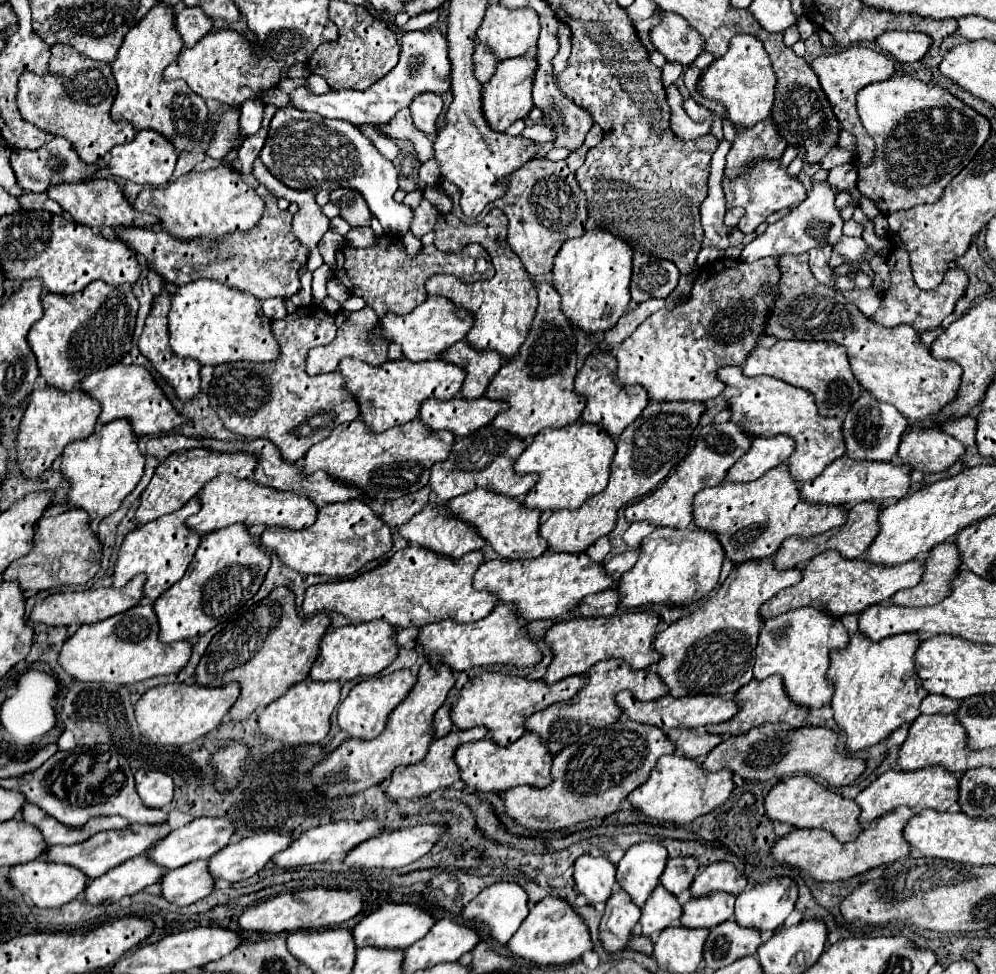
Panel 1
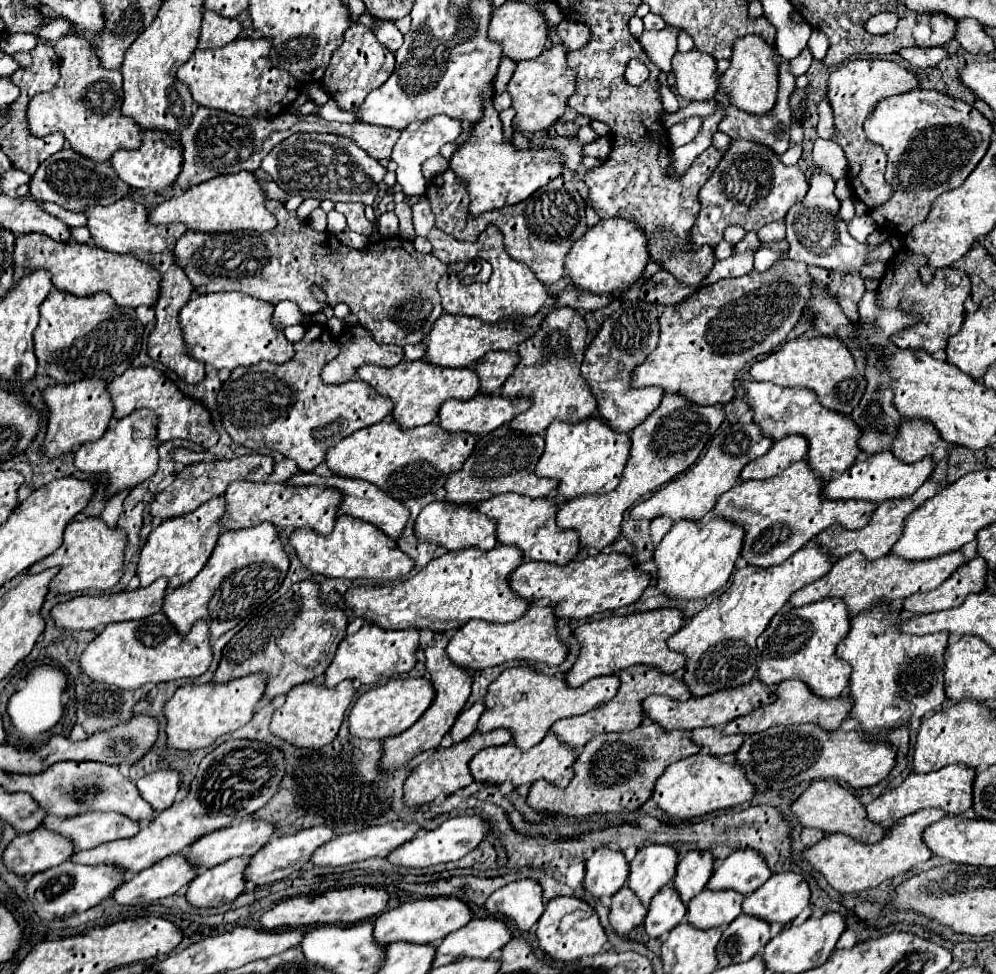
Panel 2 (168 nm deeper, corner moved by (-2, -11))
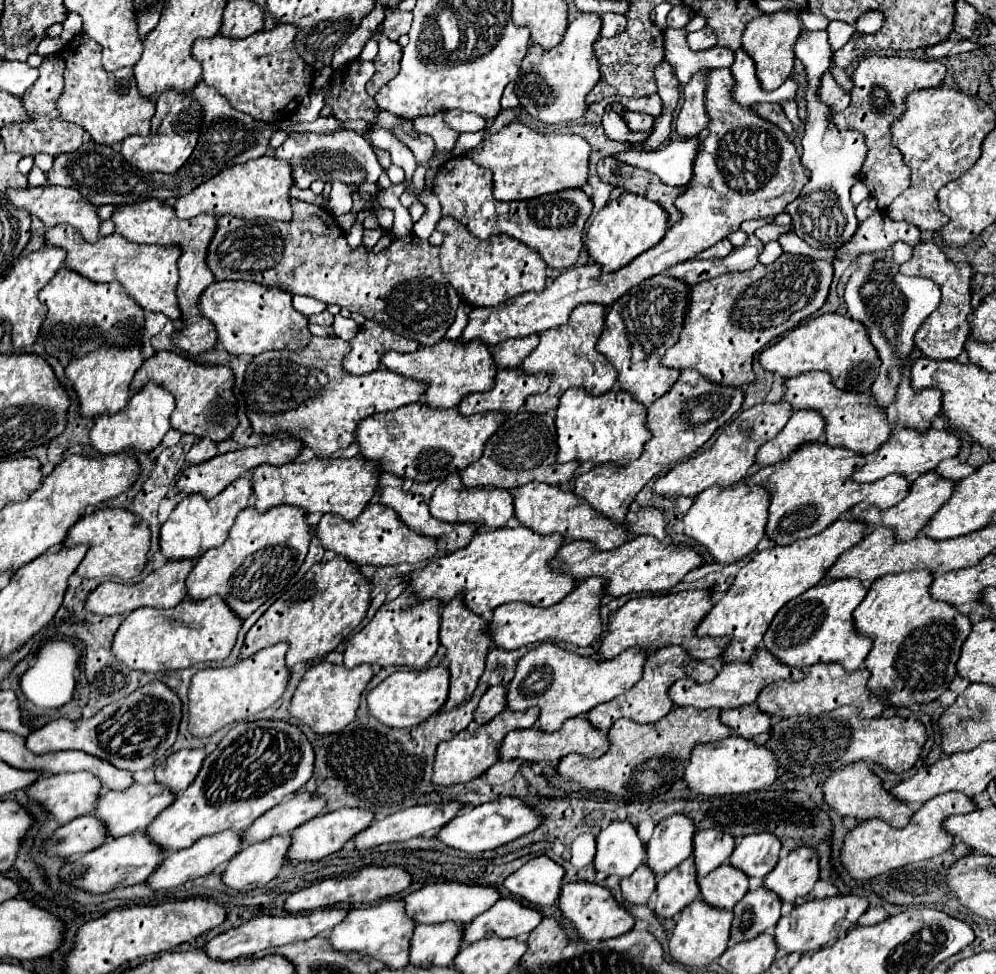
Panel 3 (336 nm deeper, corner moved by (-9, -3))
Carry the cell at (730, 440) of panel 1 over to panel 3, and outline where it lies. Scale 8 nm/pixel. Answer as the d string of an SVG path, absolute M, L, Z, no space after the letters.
M784 401L760 403L760 405L754 405L746 411L742 411L734 421L730 421L724 427L724 431L718 435L718 439L714 441L714 445L708 451L698 453L698 455L678 463L666 475L658 477L654 483L654 493L660 497L664 497L664 495L692 497L692 495L698 495L698 493L710 489L712 485L720 485L722 489L726 489L726 487L740 483L746 477L748 469L754 465L756 451L762 447L762 443L776 437L784 429L790 415L792 413L788 413L788 405L784 405Z

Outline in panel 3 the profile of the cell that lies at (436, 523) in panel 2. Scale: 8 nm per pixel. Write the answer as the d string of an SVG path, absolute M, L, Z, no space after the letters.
M448 475L430 499L432 517L446 523L476 523L486 529L502 529L514 515L512 495L506 489L464 489L458 475Z

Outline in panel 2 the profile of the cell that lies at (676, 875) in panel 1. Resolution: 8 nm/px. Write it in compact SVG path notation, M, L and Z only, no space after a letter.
M689 851L677 865L675 873L675 889L679 891L681 899L687 903L697 893L701 893L713 873L715 857L709 851Z

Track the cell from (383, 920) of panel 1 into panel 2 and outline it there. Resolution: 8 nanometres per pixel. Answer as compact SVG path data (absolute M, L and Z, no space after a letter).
M433 897L433 899L419 899L399 905L397 909L383 911L375 921L375 939L383 945L393 941L409 941L409 943L423 943L435 945L461 927L465 927L473 919L471 907L455 897Z

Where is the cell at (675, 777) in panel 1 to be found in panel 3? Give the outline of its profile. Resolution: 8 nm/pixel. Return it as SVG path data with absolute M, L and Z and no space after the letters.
M726 737L722 741L714 743L702 743L696 745L690 753L688 765L684 769L684 781L692 793L700 793L706 797L720 797L730 793L750 793L760 791L764 787L770 787L778 773L778 763L770 749L758 747L754 741L742 739L742 737Z

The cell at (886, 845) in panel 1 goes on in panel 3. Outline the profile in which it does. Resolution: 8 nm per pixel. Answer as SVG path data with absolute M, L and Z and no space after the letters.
M946 793L946 795L936 795L930 801L926 801L908 821L906 827L902 829L892 829L880 819L868 819L848 831L842 849L840 849L840 861L844 869L850 873L850 877L866 881L876 875L888 873L892 869L904 867L908 863L916 863L922 859L930 859L934 855L944 853L952 845L952 835L942 831L942 821L950 815L956 813L970 813L974 811L974 801L964 797L962 793Z

